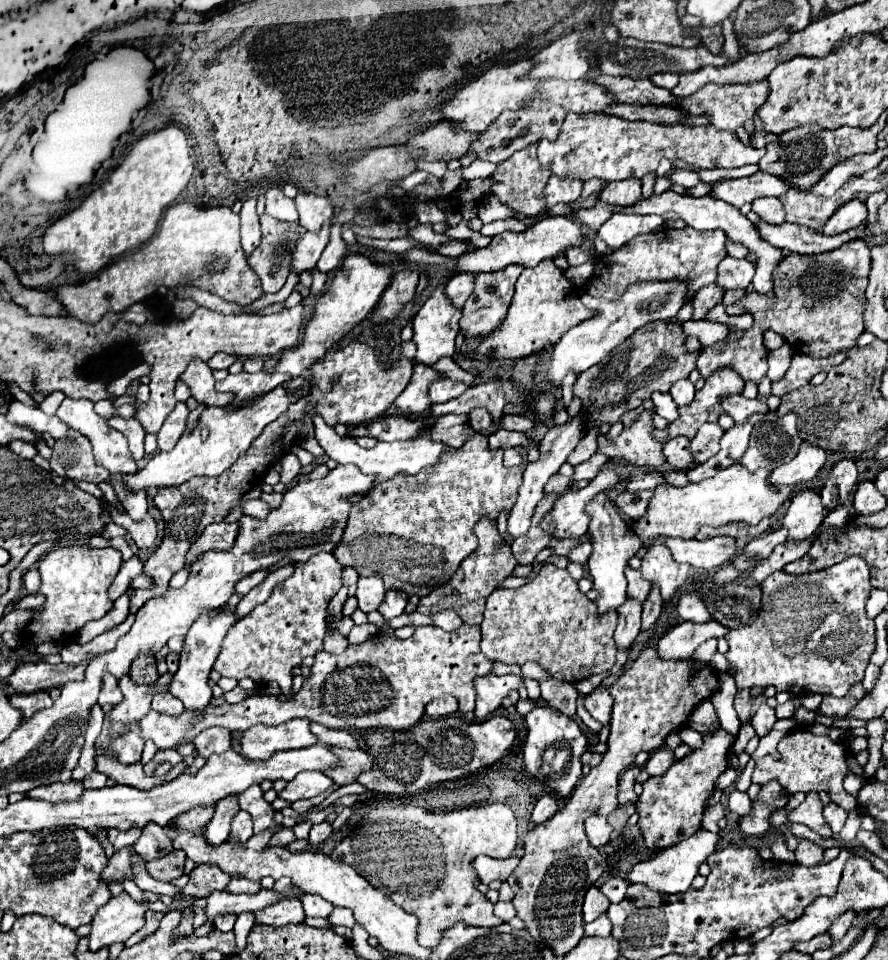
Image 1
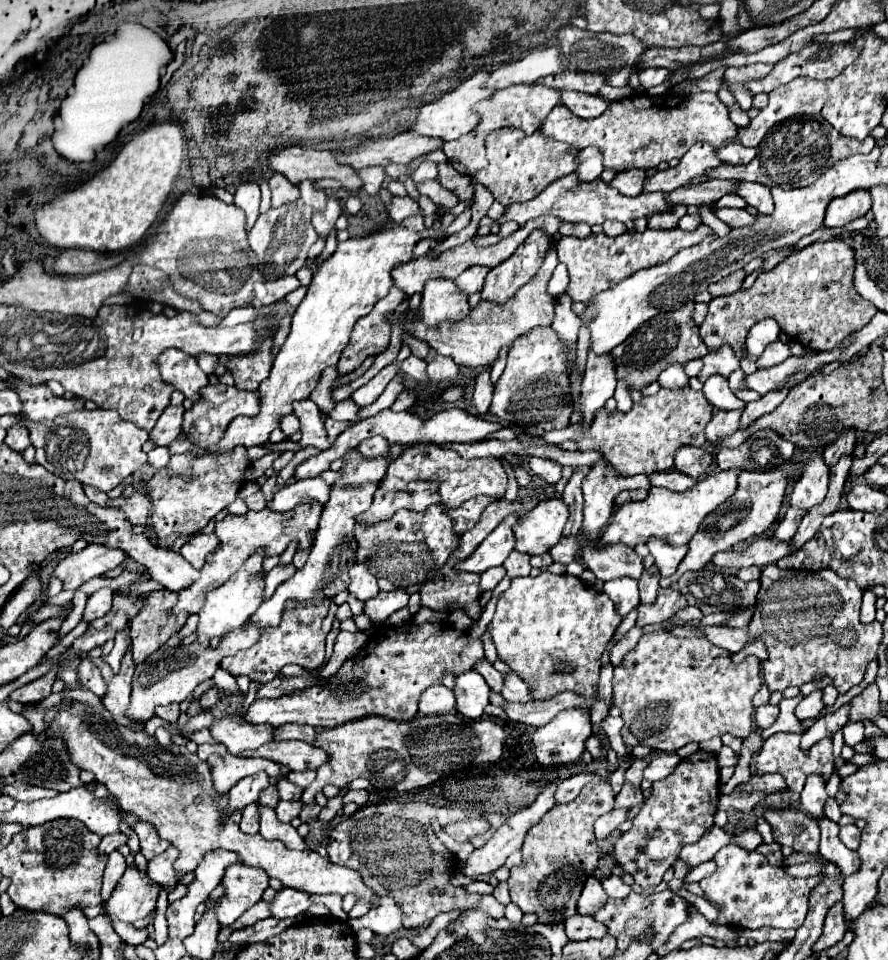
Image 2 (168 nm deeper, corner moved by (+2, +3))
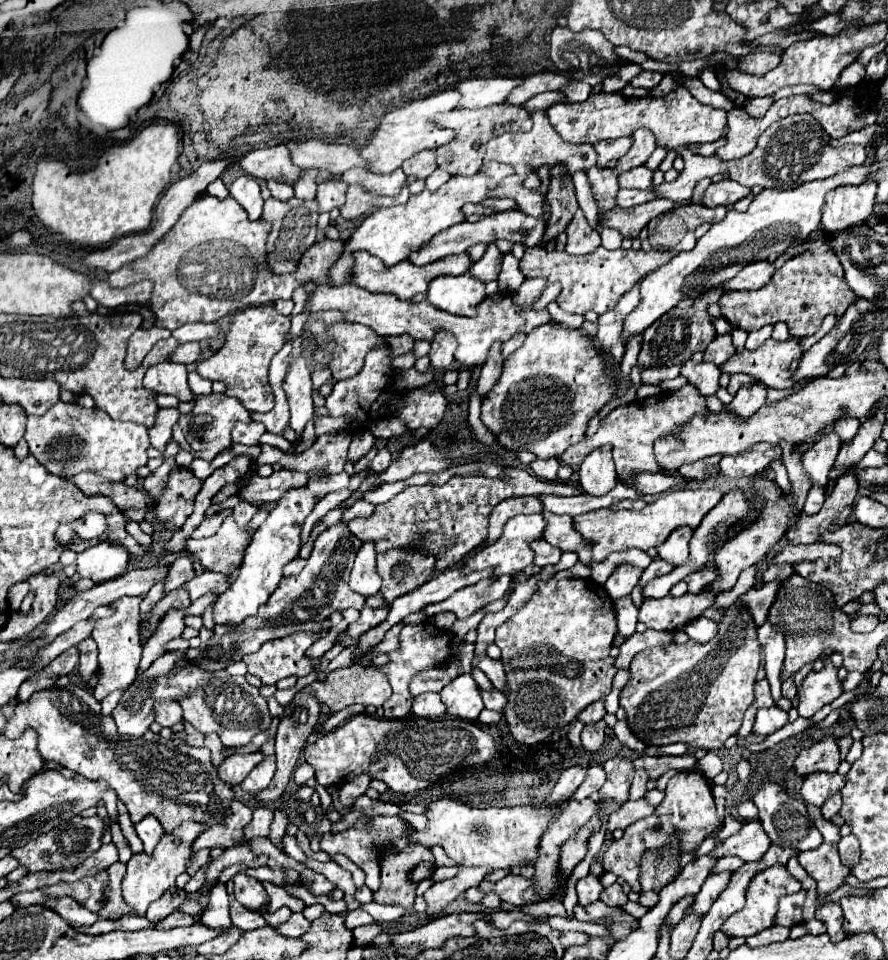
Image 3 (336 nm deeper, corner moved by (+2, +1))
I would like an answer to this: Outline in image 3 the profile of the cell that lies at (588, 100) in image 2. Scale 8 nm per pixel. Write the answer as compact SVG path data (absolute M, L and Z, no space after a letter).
M546 91L546 93L540 93L540 95L532 97L532 99L528 99L524 103L524 107L528 111L536 111L536 109L546 111L548 107L552 107L554 103L560 103L560 101L566 101L566 95L562 91Z

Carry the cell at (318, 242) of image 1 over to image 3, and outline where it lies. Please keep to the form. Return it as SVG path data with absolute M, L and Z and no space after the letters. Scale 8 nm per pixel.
M332 179L326 183L318 185L318 213L330 213L334 207L342 207L344 205L344 195L346 195L346 183L342 183L340 179Z

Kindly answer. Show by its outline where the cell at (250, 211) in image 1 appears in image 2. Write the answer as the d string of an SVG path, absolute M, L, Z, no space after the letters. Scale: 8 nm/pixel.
M252 181L242 183L234 193L234 205L240 207L246 213L246 223L248 223L248 229L250 229L260 215L260 211L258 211L258 207L260 207L260 187L258 187L258 183L252 183Z

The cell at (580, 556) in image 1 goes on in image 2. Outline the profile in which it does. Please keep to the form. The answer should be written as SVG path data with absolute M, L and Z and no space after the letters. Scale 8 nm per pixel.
M562 537L554 547L548 549L554 563L562 563L562 565L572 563L576 559L578 551L580 551L580 545L578 545L576 537Z

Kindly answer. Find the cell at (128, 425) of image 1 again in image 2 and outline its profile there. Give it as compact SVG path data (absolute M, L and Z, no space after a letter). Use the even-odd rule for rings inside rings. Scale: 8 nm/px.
M80 409L54 421L28 421L26 429L36 449L36 463L62 479L76 479L82 485L92 485L104 493L120 485L138 467L146 463L142 445L148 441L148 431L134 423L120 420L116 411ZM102 419L102 421L100 421ZM102 469L110 469L102 473Z

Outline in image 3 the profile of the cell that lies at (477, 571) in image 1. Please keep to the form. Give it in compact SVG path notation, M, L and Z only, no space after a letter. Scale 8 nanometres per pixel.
M514 497L514 499L504 499L502 503L498 503L492 509L490 515L490 525L488 525L488 537L484 541L484 545L494 543L498 539L498 535L502 533L504 523L520 513L540 513L542 511L542 503L536 497Z

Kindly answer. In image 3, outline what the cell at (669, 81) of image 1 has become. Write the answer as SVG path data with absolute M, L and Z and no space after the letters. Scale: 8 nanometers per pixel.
M642 71L638 77L630 81L632 87L642 87L642 89L654 89L662 81L662 73L656 71Z

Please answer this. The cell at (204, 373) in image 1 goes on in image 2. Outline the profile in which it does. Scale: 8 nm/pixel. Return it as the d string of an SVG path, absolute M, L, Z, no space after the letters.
M168 349L156 359L156 365L160 369L162 381L168 381L190 401L200 399L198 393L208 383L208 375L196 365L192 355L186 355L178 349Z

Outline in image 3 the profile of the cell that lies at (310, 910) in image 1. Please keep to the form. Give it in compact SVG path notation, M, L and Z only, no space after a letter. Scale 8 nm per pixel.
M238 901L230 903L230 917L232 917L232 923L238 925L240 929L248 931L248 929L258 929L258 927L266 927L268 921L264 919L262 913L256 913L256 911L248 911L244 909Z

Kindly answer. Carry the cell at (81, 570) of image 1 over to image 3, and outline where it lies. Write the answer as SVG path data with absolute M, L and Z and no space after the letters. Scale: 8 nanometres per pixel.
M110 543L88 547L82 553L78 553L76 559L78 575L90 577L96 583L120 577L126 571L126 565L128 565L128 553L124 551L124 547L116 547Z

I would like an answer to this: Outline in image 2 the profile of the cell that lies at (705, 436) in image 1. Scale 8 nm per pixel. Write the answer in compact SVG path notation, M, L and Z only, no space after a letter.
M742 409L736 411L718 411L706 427L706 443L716 443L738 429Z

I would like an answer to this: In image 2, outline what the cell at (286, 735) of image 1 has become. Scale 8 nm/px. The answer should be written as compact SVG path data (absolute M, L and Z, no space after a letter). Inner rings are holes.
M218 689L220 701L206 709L200 705L200 697L194 697L188 715L196 715L200 711L210 711L214 715L214 723L210 727L212 737L218 743L224 743L228 747L228 753L238 755L246 749L258 749L262 743L272 741L272 727L270 725L252 725L244 721L242 709L244 709L244 693L238 691L236 695L226 693L224 689ZM224 709L224 711L220 711Z

